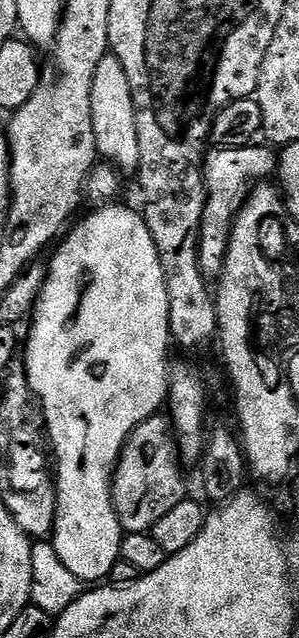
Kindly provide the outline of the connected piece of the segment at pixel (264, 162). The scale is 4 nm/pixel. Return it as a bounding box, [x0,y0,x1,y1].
[199,145,275,284]

